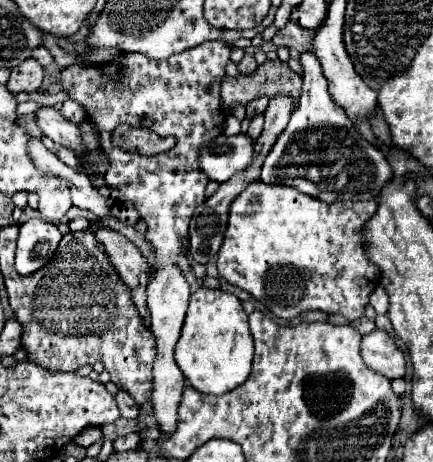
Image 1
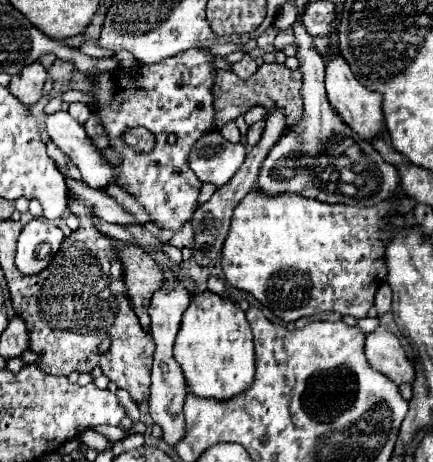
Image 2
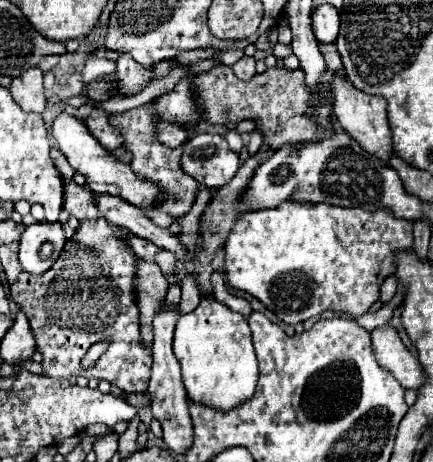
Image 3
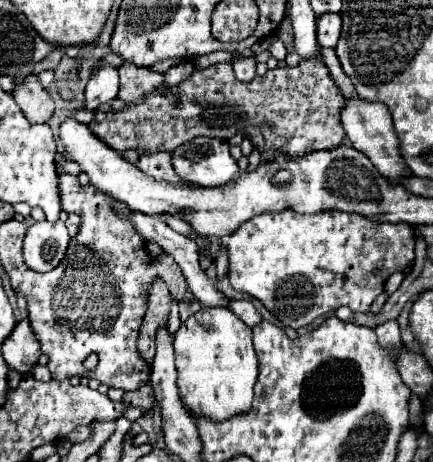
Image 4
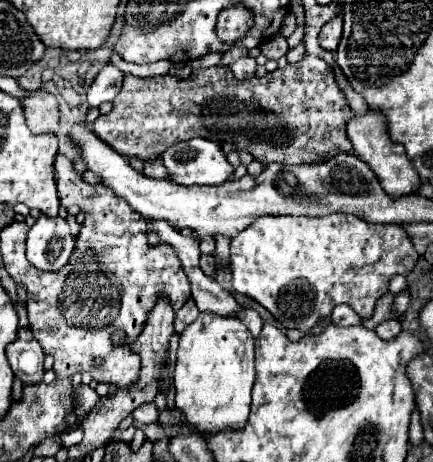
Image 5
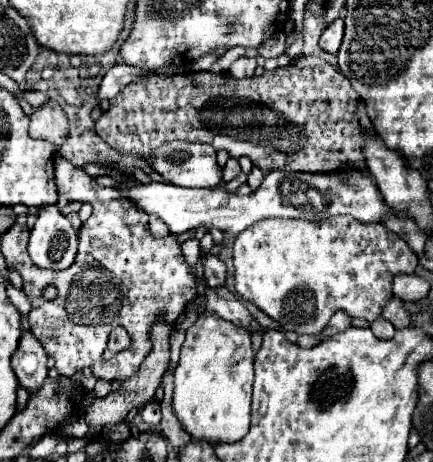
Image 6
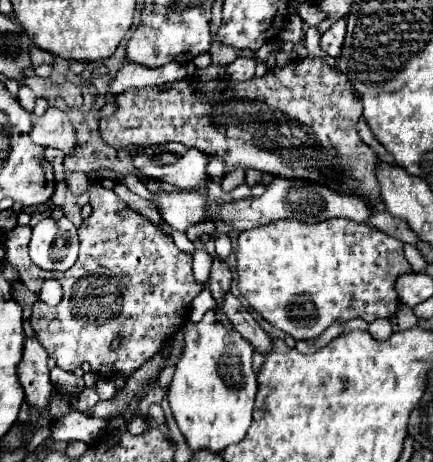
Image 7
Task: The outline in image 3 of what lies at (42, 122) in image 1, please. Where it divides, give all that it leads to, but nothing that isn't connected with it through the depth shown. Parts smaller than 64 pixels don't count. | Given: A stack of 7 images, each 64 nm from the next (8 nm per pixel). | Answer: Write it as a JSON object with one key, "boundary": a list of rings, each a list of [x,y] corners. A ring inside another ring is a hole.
{"boundary":[[[62,112],[60,118],[56,118],[52,122],[50,130],[52,130],[56,146],[64,152],[70,166],[86,178],[88,190],[120,196],[120,198],[128,200],[130,204],[144,206],[144,208],[150,208],[160,198],[160,188],[156,188],[154,184],[148,184],[148,180],[140,180],[138,176],[132,176],[132,170],[128,168],[128,164],[122,164],[106,148],[100,148],[100,144],[96,144],[96,140],[92,138],[92,134],[88,132],[88,128],[82,120],[76,120],[74,116]]]}

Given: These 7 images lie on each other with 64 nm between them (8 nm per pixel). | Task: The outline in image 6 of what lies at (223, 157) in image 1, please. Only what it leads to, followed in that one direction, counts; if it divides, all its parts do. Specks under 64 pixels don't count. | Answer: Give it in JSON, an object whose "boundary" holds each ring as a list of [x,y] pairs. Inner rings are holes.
{"boundary":[[[172,142],[160,146],[152,156],[148,158],[150,166],[162,174],[162,178],[176,186],[188,186],[188,188],[214,188],[222,182],[222,166],[216,160],[216,150],[210,144],[200,142]]]}

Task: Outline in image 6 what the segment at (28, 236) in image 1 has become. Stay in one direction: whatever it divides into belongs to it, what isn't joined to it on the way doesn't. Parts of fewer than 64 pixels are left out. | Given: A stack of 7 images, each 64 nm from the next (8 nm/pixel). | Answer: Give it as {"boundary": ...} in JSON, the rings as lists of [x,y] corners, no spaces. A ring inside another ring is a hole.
{"boundary":[[[56,206],[42,208],[30,230],[28,254],[38,268],[64,270],[74,262],[78,234]]]}

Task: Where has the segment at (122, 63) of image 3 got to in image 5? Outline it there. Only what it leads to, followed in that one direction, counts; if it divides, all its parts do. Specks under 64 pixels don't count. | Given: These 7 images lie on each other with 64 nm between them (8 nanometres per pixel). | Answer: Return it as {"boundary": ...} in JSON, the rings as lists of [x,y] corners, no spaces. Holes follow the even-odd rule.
{"boundary":[[[306,56],[298,64],[276,68],[266,76],[236,80],[230,66],[194,70],[190,78],[176,80],[170,74],[138,78],[124,74],[122,90],[110,114],[100,114],[94,134],[124,156],[150,160],[172,144],[204,136],[218,142],[234,142],[262,164],[304,164],[326,160],[336,152],[354,152],[346,136],[346,122],[354,116],[334,80],[330,64]]]}

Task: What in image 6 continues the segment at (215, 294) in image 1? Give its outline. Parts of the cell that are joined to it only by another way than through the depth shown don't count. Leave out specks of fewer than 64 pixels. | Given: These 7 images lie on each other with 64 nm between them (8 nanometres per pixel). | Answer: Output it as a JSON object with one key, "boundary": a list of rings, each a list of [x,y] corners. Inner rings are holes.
{"boundary":[[[204,312],[186,330],[180,360],[174,370],[172,408],[184,430],[196,440],[236,442],[250,428],[250,398],[254,382],[254,350],[246,328]]]}

